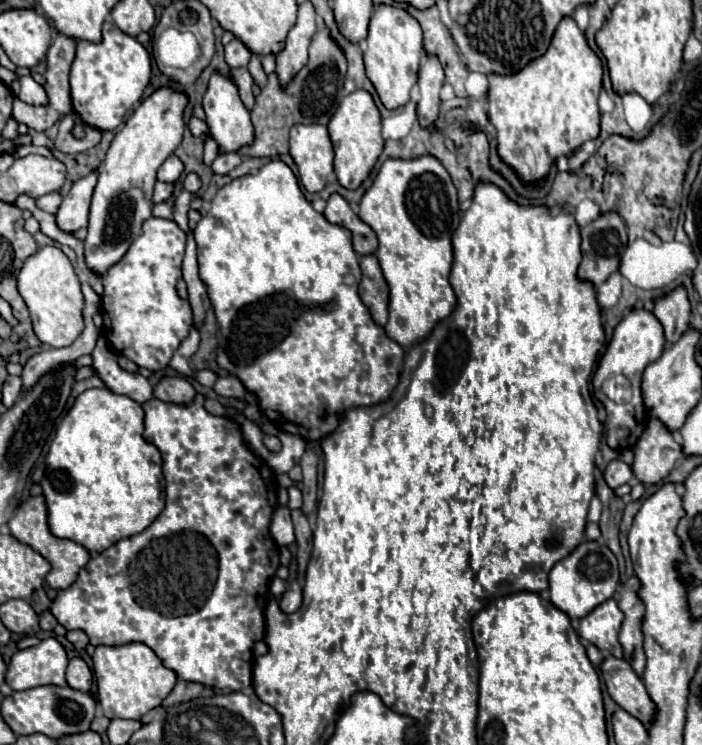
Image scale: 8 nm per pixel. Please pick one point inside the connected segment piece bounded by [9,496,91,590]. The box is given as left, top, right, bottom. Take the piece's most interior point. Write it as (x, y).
(29, 525)

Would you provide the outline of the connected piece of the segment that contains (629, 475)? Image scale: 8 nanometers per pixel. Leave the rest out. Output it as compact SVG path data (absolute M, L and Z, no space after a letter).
M611 460L607 470L605 470L605 482L611 486L611 488L619 488L621 484L627 484L633 480L633 470L629 464L621 462L621 460Z

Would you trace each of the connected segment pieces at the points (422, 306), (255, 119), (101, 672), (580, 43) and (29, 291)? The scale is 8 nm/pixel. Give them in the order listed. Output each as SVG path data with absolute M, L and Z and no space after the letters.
M417 156L411 160L387 158L381 164L371 188L363 194L359 202L359 218L377 232L379 248L375 256L391 290L389 322L385 324L385 334L391 340L399 342L403 348L409 348L429 336L433 326L447 318L457 302L449 284L449 272L453 262L451 236L459 224L457 190L443 164L435 156Z
M319 28L313 34L313 40L309 44L309 60L307 64L293 76L293 80L287 82L287 86L279 84L277 74L267 76L267 84L261 88L261 94L255 100L255 108L251 112L251 122L255 128L253 144L245 148L247 156L257 158L275 158L283 152L287 152L287 136L289 128L295 122L305 124L327 124L333 112L337 110L343 92L343 76L347 74L347 56L337 46L337 42L331 38L329 28Z
M131 642L123 646L97 646L91 660L99 704L109 720L111 718L139 720L143 714L157 708L177 682L175 672L165 668L161 660L155 656L155 652L141 642Z
M565 16L559 22L545 56L531 60L525 68L521 68L521 72L513 72L513 76L489 76L489 120L497 128L499 156L517 170L521 180L535 182L545 178L557 156L571 154L585 140L599 136L597 96L601 90L601 76L601 60L589 48L585 34L571 16Z
M55 246L39 248L17 274L17 290L31 314L37 338L51 348L65 348L83 332L83 294L69 258Z

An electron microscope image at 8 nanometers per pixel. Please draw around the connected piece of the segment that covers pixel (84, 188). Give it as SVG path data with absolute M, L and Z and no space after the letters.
M97 170L79 178L73 184L71 192L63 198L63 204L57 212L57 226L61 230L75 232L77 228L87 226L87 216L89 216L89 206L91 206L95 182L97 182Z

